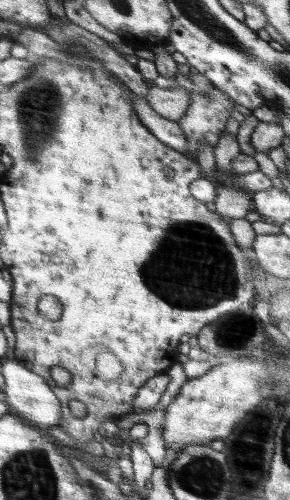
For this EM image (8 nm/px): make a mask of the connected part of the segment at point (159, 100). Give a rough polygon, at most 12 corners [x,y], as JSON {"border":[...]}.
{"border":[[148,87],[146,101],[158,115],[178,122],[191,107],[184,88]]}

